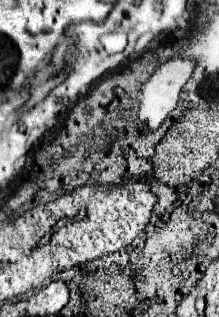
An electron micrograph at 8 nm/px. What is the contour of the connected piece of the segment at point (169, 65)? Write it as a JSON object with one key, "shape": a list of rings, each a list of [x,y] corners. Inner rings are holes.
{"shape":[[[173,58],[159,66],[155,74],[143,84],[141,88],[141,104],[139,104],[139,120],[137,130],[151,132],[157,130],[163,120],[171,114],[171,110],[177,106],[179,92],[185,86],[185,82],[193,74],[193,62]]]}

